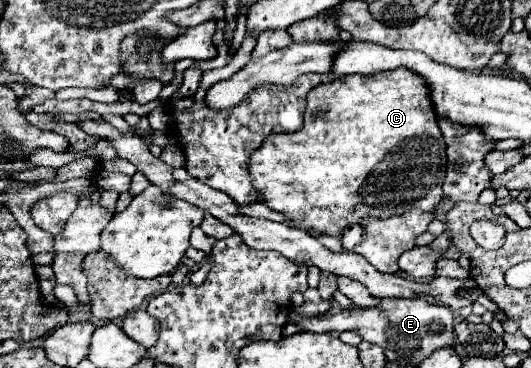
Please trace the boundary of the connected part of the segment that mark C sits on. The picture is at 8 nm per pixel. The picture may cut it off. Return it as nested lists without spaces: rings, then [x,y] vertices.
[[[397,68],[397,70],[387,70],[387,72],[377,72],[369,76],[341,76],[341,80],[333,82],[323,82],[317,88],[313,88],[307,94],[307,118],[301,130],[291,132],[291,134],[271,134],[265,138],[265,142],[251,154],[249,158],[249,176],[253,180],[253,188],[259,192],[259,202],[267,204],[271,210],[283,214],[293,226],[303,228],[303,230],[317,230],[319,234],[331,236],[341,240],[343,230],[351,224],[359,224],[363,218],[389,218],[393,214],[403,214],[411,208],[421,208],[425,212],[435,210],[443,198],[443,180],[445,180],[445,170],[447,170],[447,156],[445,156],[445,140],[443,134],[437,126],[437,116],[433,116],[429,108],[429,92],[425,92],[425,86],[413,72],[407,68]]]

